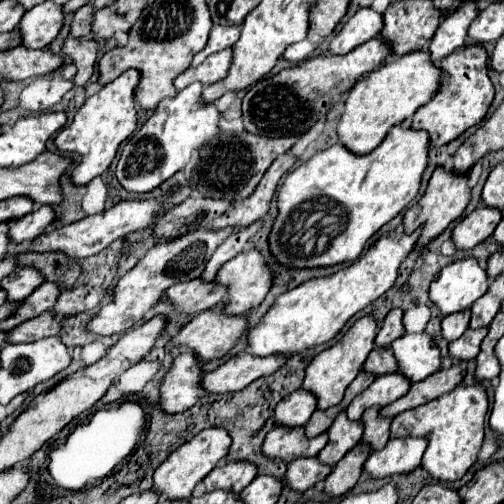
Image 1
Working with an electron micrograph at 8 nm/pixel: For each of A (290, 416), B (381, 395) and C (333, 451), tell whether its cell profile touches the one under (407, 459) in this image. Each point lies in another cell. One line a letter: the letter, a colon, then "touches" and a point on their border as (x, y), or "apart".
A: apart
B: apart
C: apart

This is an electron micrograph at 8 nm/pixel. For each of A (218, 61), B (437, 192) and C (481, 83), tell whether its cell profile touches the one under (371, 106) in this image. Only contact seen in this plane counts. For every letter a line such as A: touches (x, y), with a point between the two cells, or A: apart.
A: apart
B: apart
C: touches (437, 92)

